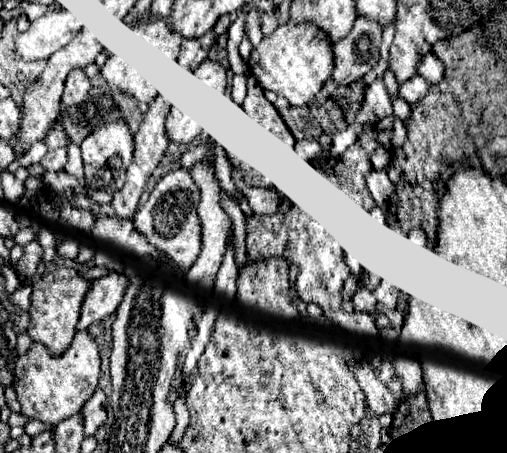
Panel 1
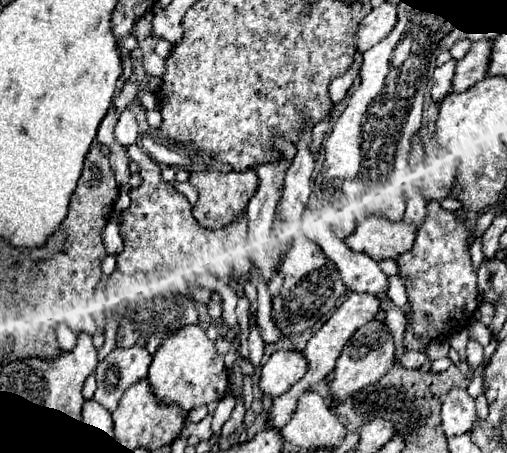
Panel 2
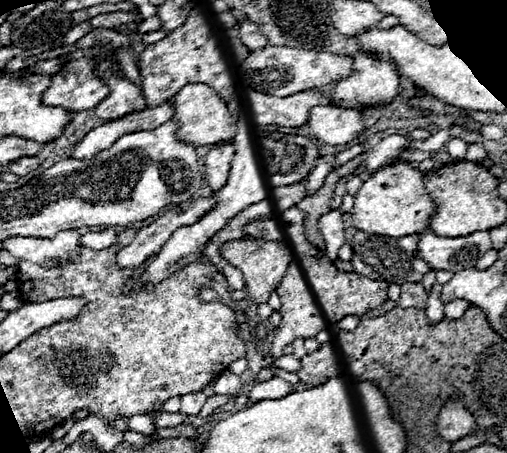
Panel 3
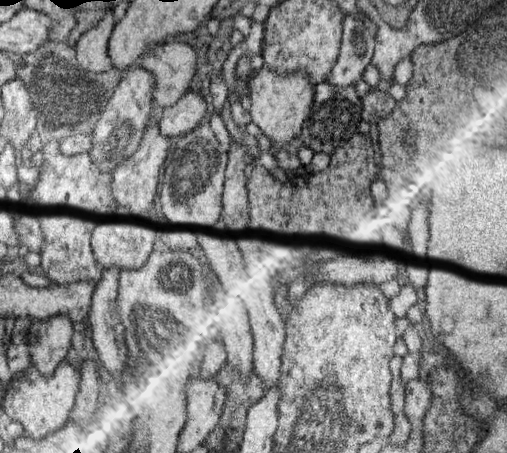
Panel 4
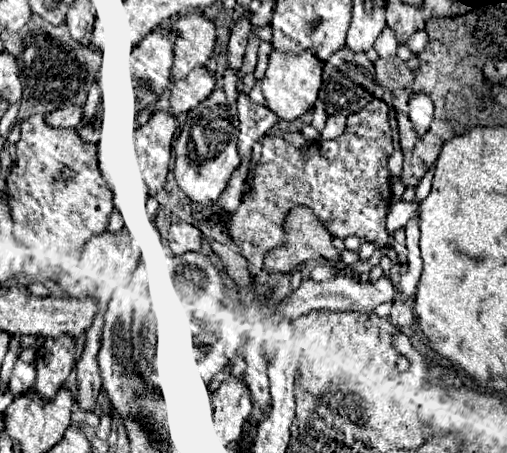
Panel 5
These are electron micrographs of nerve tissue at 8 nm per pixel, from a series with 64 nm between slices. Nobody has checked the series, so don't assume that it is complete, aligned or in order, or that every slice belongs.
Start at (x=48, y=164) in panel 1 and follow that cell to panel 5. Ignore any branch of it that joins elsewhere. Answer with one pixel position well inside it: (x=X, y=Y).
(x=70, y=117)

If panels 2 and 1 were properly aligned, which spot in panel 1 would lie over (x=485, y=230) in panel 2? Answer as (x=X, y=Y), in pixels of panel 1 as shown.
(x=36, y=262)

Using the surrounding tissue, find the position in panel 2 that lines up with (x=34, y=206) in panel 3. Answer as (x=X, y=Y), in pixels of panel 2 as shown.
(x=399, y=61)

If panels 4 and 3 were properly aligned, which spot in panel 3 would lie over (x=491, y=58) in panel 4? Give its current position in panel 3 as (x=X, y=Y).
(x=501, y=382)

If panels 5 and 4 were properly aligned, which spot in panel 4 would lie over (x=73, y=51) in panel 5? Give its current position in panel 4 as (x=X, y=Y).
(x=84, y=72)

